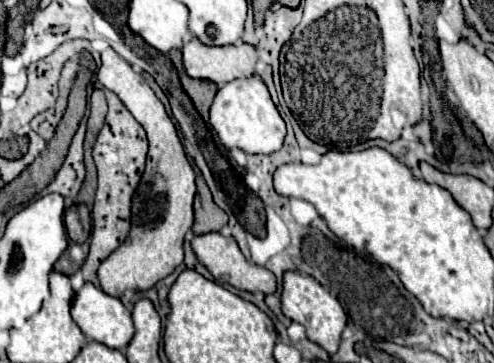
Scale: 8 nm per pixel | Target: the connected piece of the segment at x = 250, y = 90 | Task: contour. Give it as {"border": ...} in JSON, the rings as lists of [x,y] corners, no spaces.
{"border":[[[257,76],[225,84],[211,106],[211,126],[227,150],[241,148],[245,154],[273,154],[283,146],[285,122],[279,116],[265,82]]]}

